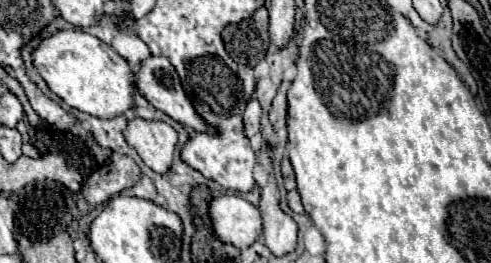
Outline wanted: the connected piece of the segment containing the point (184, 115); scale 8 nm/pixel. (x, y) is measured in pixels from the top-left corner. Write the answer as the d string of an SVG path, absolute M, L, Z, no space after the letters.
M149 56L147 60L143 60L139 64L139 72L135 74L135 84L137 84L137 90L141 92L141 96L151 104L155 106L157 110L165 112L167 116L171 116L173 120L181 122L181 124L187 124L189 128L193 130L201 130L201 132L213 132L213 128L209 128L199 116L197 112L193 112L193 104L189 104L189 98L185 96L185 90L179 82L179 76L175 72L175 68L171 66L171 62L165 58L165 56Z

